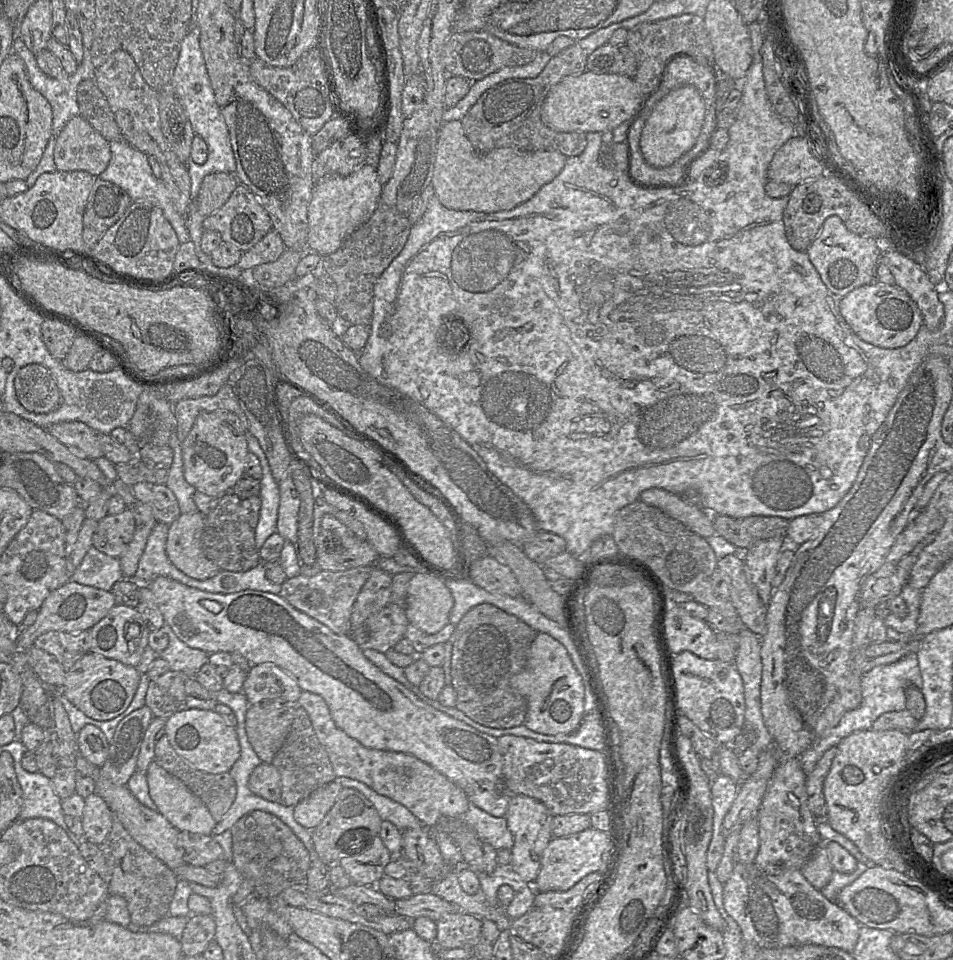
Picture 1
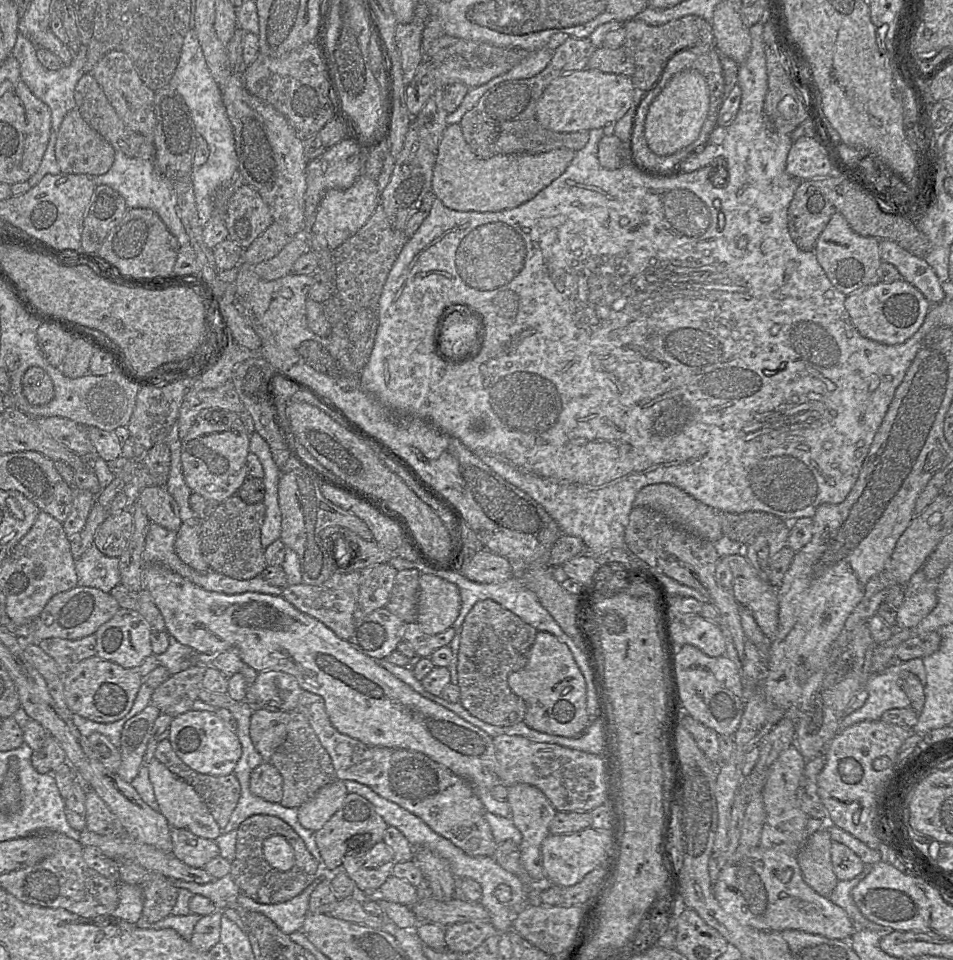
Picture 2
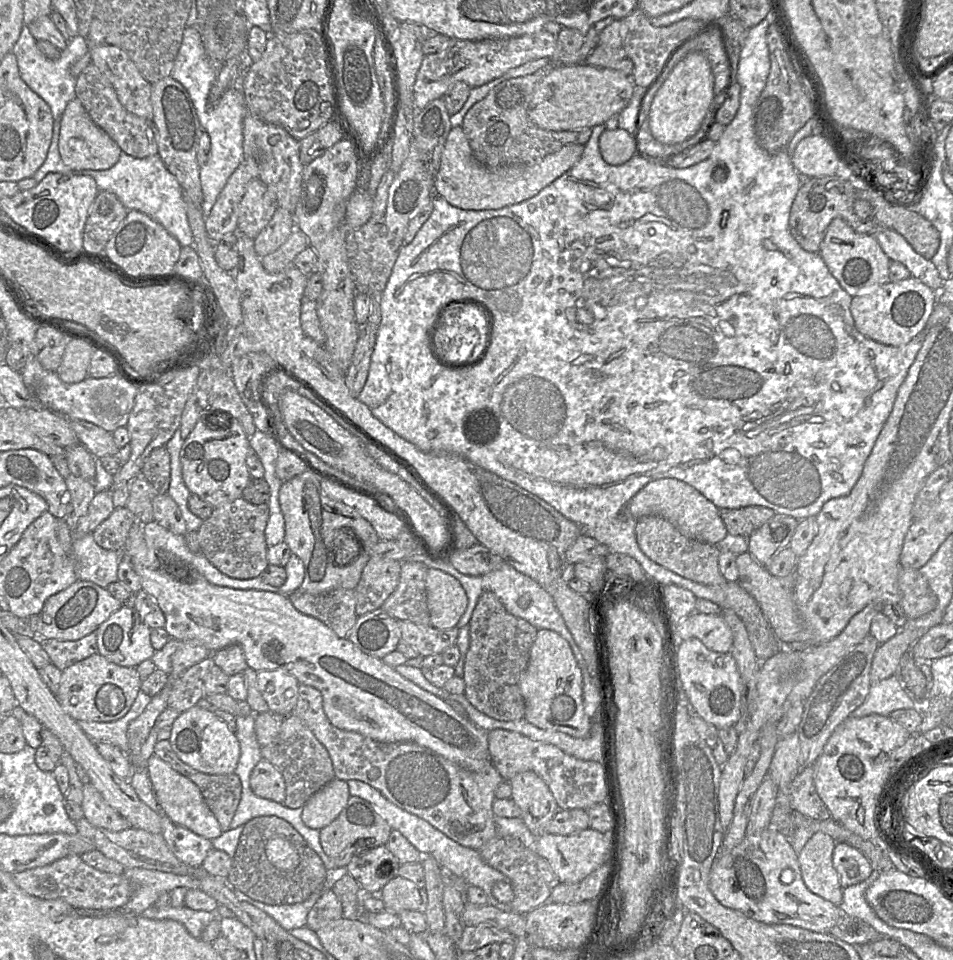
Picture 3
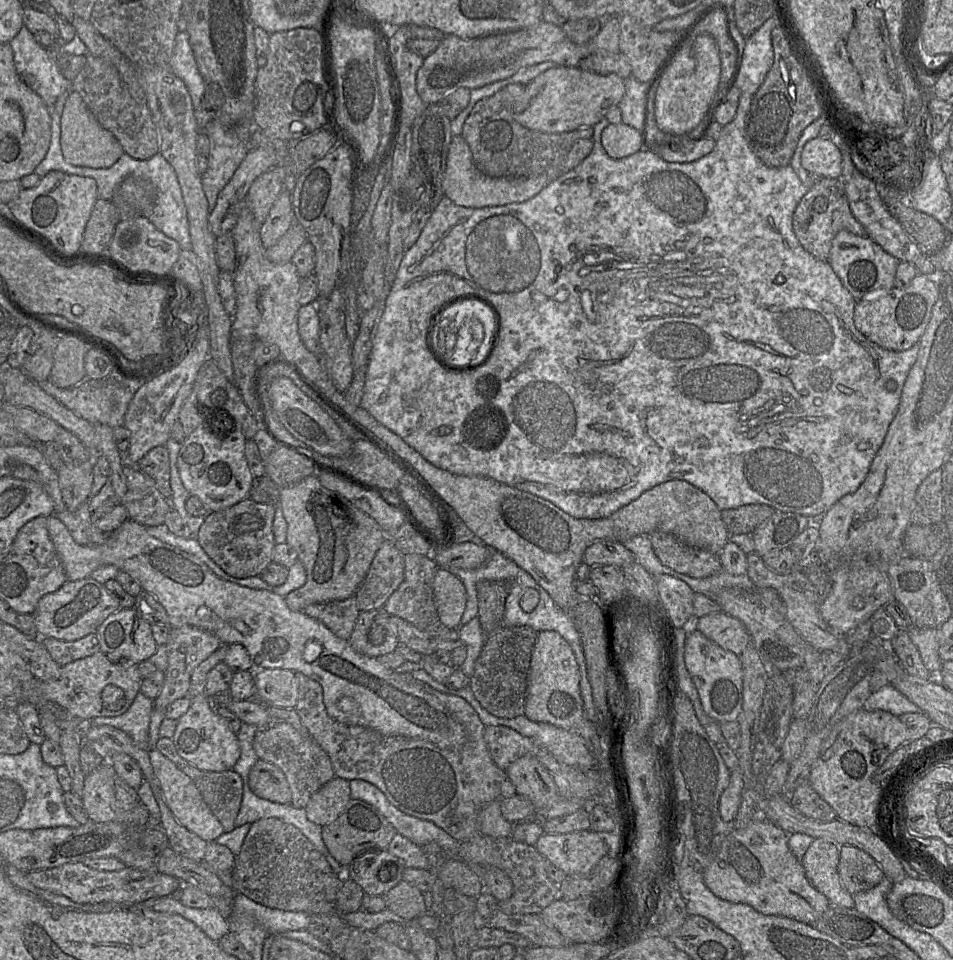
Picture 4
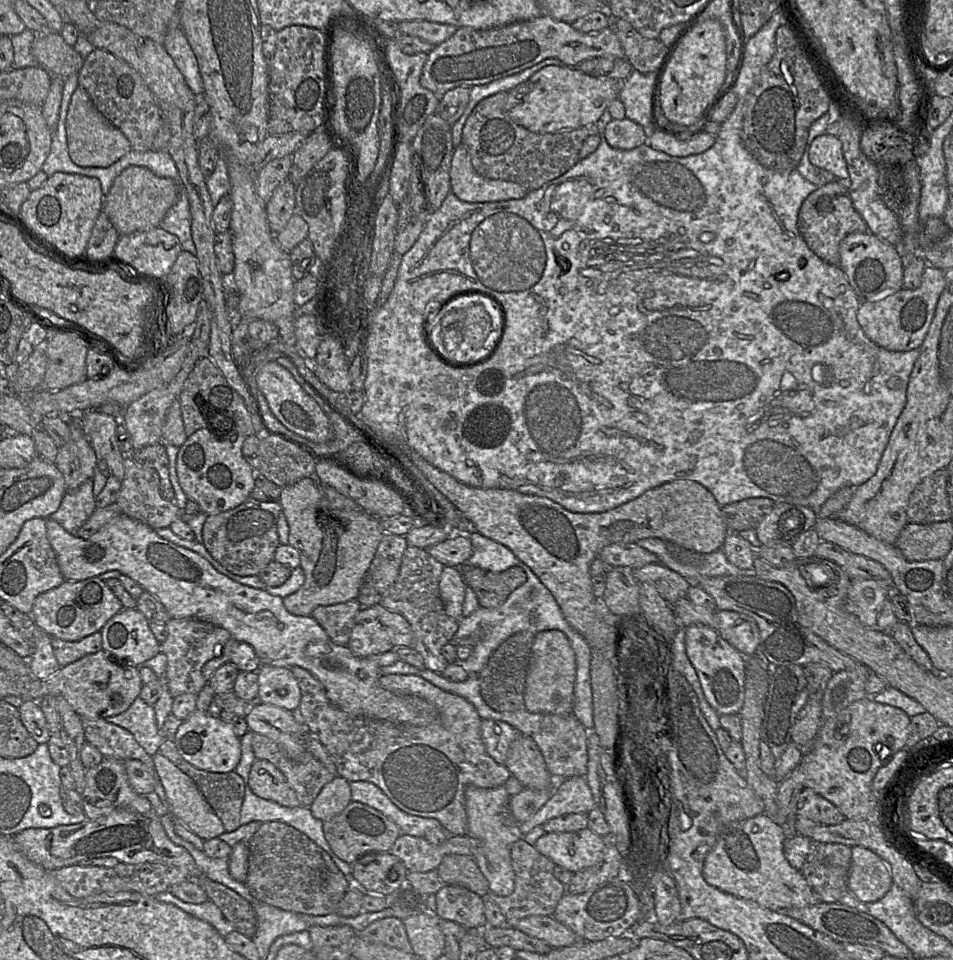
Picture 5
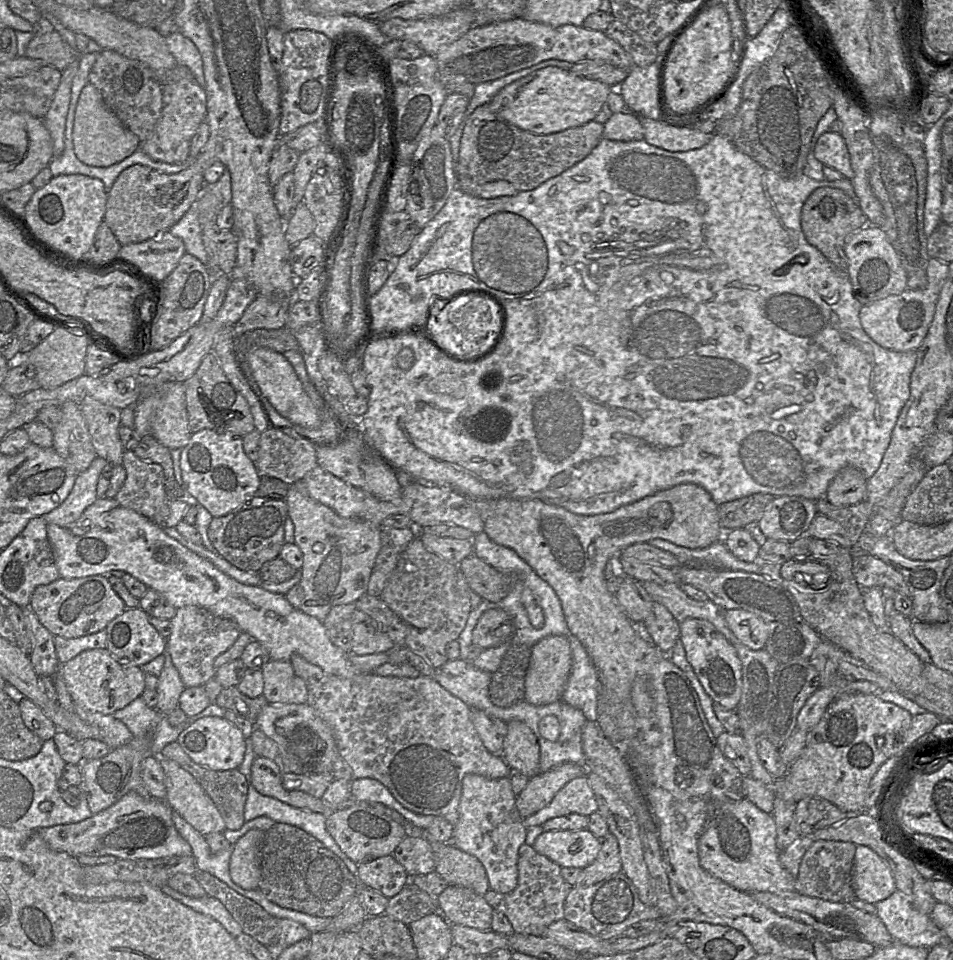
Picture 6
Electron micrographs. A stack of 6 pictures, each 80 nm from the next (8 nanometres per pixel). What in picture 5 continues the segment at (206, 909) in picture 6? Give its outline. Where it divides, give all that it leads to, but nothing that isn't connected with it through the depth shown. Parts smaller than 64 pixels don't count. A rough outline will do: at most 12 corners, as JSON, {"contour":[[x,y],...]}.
{"contour":[[169,891],[154,897],[209,923],[222,937],[235,931],[211,900],[187,903]]}

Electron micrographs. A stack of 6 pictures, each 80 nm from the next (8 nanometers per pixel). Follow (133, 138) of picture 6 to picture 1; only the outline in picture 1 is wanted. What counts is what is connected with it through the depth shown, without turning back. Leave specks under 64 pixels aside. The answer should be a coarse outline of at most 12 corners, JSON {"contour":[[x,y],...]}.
{"contour":[[81,115],[56,137],[58,171],[99,176],[109,141]]}

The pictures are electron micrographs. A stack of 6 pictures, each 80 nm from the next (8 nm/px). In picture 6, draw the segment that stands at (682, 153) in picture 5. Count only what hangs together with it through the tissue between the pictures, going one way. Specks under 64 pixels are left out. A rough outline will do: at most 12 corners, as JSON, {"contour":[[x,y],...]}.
{"contour":[[638,116],[644,140],[670,152],[699,149],[713,134],[667,117]]}

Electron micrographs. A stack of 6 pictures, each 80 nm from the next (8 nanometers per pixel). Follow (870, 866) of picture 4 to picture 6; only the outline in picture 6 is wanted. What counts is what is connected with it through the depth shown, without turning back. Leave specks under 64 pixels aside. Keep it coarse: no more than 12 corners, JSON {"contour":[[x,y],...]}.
{"contour":[[858,845],[855,897],[876,904],[896,891],[889,865]]}

